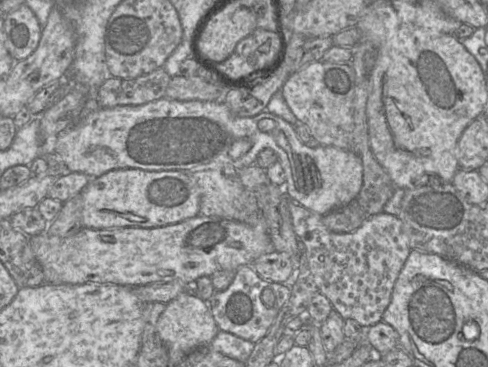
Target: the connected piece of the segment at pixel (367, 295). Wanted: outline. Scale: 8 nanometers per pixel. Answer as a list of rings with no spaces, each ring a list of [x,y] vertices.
[[[289,198],[288,209],[314,282],[333,309],[344,320],[353,319],[364,328],[382,321],[394,284],[411,251],[401,220],[381,212],[368,218],[354,232],[337,234],[324,225],[323,216]]]

